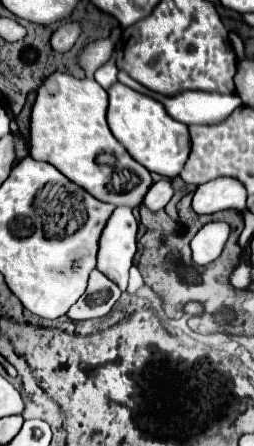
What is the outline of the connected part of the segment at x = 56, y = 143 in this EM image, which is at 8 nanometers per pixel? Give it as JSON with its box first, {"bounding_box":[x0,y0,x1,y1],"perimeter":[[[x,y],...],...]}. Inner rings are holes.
{"bounding_box":[28,73,152,207],"perimeter":[[[52,73],[36,93],[30,115],[28,151],[32,159],[58,167],[58,171],[82,189],[90,191],[98,201],[116,207],[136,207],[150,189],[152,175],[114,139],[106,123],[106,107],[108,95],[94,79],[76,79],[66,73]]]}

